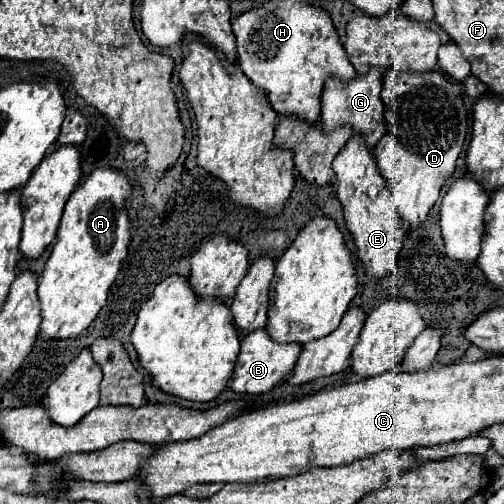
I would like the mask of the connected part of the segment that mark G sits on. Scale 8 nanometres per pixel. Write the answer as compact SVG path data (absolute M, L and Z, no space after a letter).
M369 68L369 72L365 72L365 76L355 74L351 80L341 80L339 76L329 76L323 96L321 96L321 100L323 100L323 108L321 108L323 130L333 130L341 124L351 124L353 130L361 132L367 138L367 146L373 148L377 144L377 140L385 134L381 88L383 88L381 68Z

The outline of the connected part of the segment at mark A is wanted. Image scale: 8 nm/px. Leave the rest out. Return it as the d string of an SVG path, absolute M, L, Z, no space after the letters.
M95 168L83 184L77 186L77 190L69 196L63 218L57 232L57 242L53 246L53 252L43 268L43 274L39 278L39 300L41 300L41 336L43 338L73 338L79 336L99 314L99 310L105 306L109 288L119 276L121 262L129 254L129 242L131 242L131 220L125 208L127 198L133 194L133 186L129 182L129 176L123 170L117 168Z

